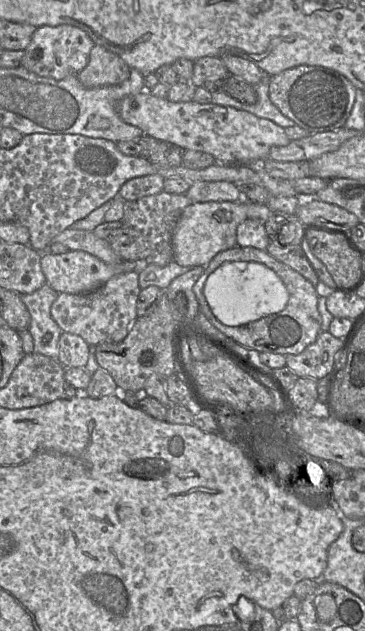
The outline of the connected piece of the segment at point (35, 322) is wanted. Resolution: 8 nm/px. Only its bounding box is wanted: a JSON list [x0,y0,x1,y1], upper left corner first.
[21,283,62,360]

